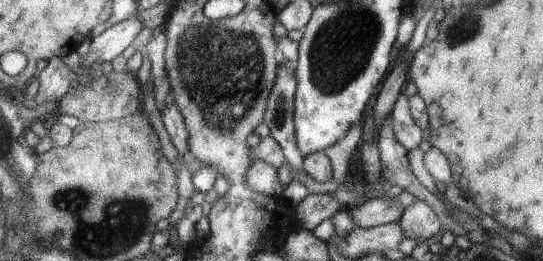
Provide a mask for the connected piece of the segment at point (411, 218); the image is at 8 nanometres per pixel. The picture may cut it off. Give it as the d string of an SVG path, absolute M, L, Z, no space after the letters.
M415 198L413 205L406 207L400 223L405 229L407 238L410 240L415 239L421 244L424 241L433 239L443 229L437 213L425 201L418 198Z

